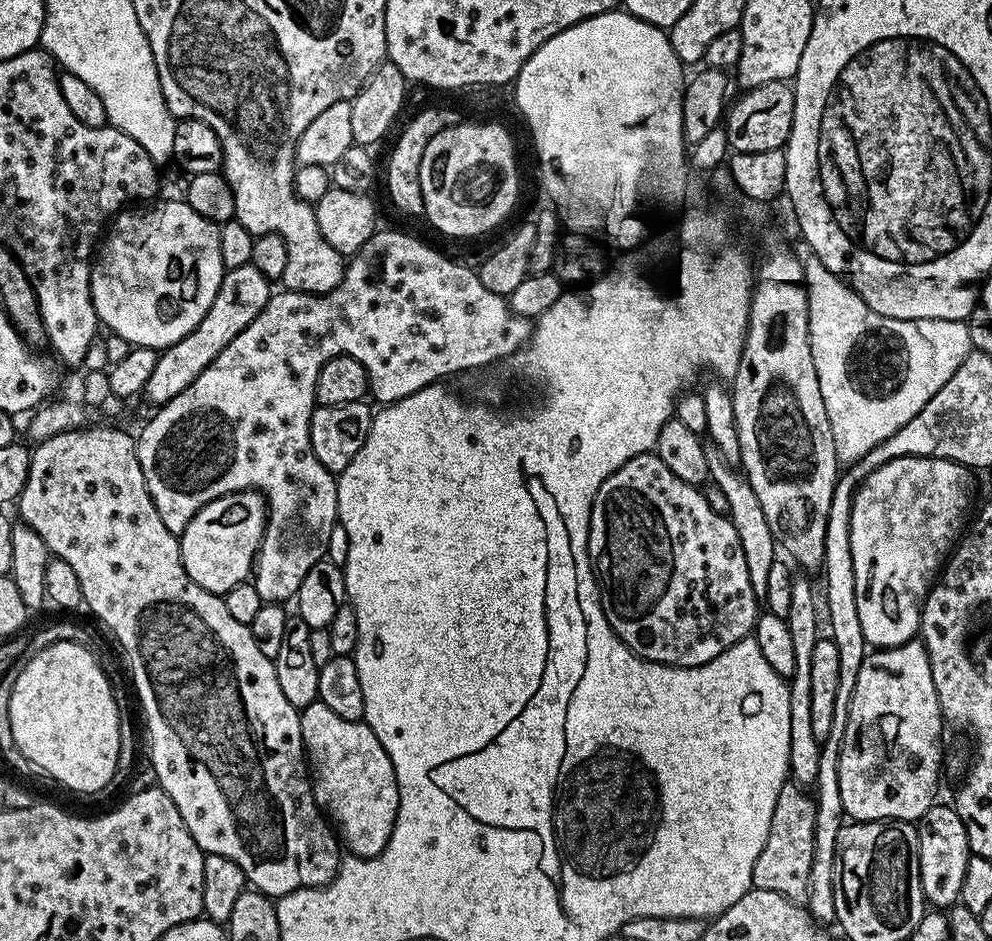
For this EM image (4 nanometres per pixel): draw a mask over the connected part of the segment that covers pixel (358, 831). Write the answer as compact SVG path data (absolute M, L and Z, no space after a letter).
M319 698L310 706L299 709L299 713L306 763L310 769L316 804L334 825L343 847L351 855L379 856L386 842L390 842L398 814L398 782L390 754L382 750L382 742L378 742L374 730L370 730L370 726L363 720L338 718L338 714L334 714L334 710L330 710L330 706L326 706Z

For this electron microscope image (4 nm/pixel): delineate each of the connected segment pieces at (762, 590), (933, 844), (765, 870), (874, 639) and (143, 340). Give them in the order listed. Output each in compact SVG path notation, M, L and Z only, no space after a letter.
M706 447L706 462L711 483L720 487L720 492L728 503L726 515L731 520L734 530L738 530L738 542L742 542L742 554L746 557L746 571L750 573L750 586L756 597L762 598L766 594L766 582L770 578L770 566L774 566L778 559L778 545L774 534L770 534L770 526L766 526L766 514L762 514L758 494L754 494L747 479L733 465L720 457L716 447Z
M941 802L933 803L918 821L920 833L920 881L925 901L933 909L947 910L957 903L962 890L962 878L966 876L966 862L970 855L966 826L958 818L955 807L948 808Z
M786 782L780 787L778 802L774 802L774 818L770 818L770 830L766 842L762 846L762 854L758 854L758 862L754 862L752 887L762 890L774 890L788 900L803 901L808 895L808 879L811 862L814 858L816 800L807 796L805 789L795 782Z
M899 456L878 466L878 470L871 472L856 489L849 520L850 550L853 551L854 564L854 590L857 596L858 619L862 624L862 634L865 636L866 644L873 649L893 648L899 644L905 644L919 633L922 602L928 597L928 591L936 583L938 573L943 569L948 557L952 555L969 523L968 507L972 504L972 476L973 473L967 466L953 460L943 460L933 456Z
M187 199L159 200L145 203L143 206L128 206L116 213L110 227L107 229L107 232L109 231L108 237L106 237L107 232L103 237L103 240L105 239L104 245L102 245L103 240L99 245L98 255L92 264L92 281L90 282L90 294L94 302L94 310L101 325L105 329L108 328L107 331L109 333L124 338L131 346L155 350L163 350L182 342L182 338L186 338L186 334L190 334L190 330L194 330L194 326L198 326L198 322L202 322L202 318L206 318L206 310L210 310L210 302L214 302L214 298L218 294L218 286L222 282L226 271L222 262L220 225L202 218L202 214L198 214L198 210L194 210L188 205Z

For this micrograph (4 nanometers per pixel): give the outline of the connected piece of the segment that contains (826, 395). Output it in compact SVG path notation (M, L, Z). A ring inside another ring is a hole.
M810 250L803 253L800 265L804 271L803 285L808 289L810 354L814 354L814 370L818 374L818 386L822 390L822 398L826 402L826 414L830 418L830 430L834 434L836 458L841 465L851 466L861 460L874 446L878 446L878 442L886 442L886 438L890 438L890 434L894 434L899 428L906 426L906 422L910 422L910 418L914 418L918 414L918 410L922 410L922 406L926 406L926 402L930 402L930 398L934 398L934 394L938 394L938 390L942 390L942 386L946 386L946 382L950 382L954 370L958 370L958 366L962 366L964 359L974 351L970 330L963 320L931 320L930 318L903 320L902 318L890 318L886 314L878 314L878 310L870 310L870 306L866 306L866 302L853 290L851 283L845 277L835 276Z

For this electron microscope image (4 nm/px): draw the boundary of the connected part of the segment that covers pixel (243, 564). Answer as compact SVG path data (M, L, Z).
M259 491L231 492L222 498L214 498L214 502L202 506L202 510L198 510L183 532L179 533L180 553L186 566L186 574L190 574L190 578L198 582L198 586L217 594L229 592L234 586L245 583L253 575L256 554L260 551L267 524L268 505Z

